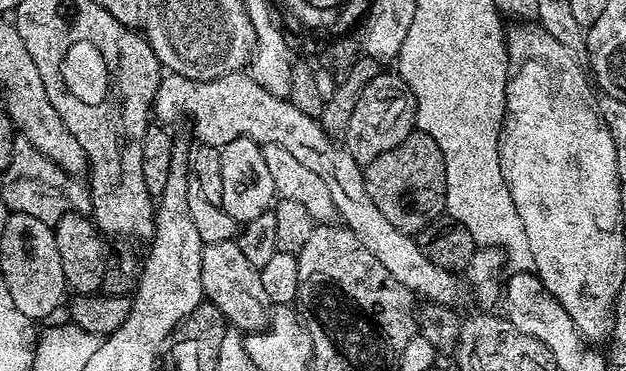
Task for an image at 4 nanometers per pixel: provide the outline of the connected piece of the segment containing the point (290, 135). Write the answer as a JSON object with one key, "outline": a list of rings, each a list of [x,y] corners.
{"outline":[[[247,72],[219,76],[215,80],[191,80],[187,76],[166,73],[162,77],[157,94],[153,97],[151,110],[156,117],[158,114],[162,118],[158,119],[165,124],[175,121],[180,114],[185,118],[193,118],[194,139],[208,146],[220,148],[231,144],[231,140],[249,138],[258,144],[287,148],[287,152],[291,152],[291,156],[295,156],[295,160],[307,164],[307,168],[311,168],[311,172],[315,172],[315,176],[319,176],[323,180],[323,184],[327,184],[340,221],[351,232],[355,232],[361,247],[367,252],[371,252],[371,256],[375,256],[375,260],[379,260],[379,264],[383,264],[383,268],[387,268],[387,272],[391,272],[391,276],[395,276],[395,280],[399,280],[399,284],[407,287],[418,299],[425,298],[421,300],[438,306],[457,308],[460,307],[460,302],[467,298],[467,286],[460,273],[444,270],[431,264],[431,260],[427,260],[427,256],[423,256],[416,237],[397,230],[395,224],[391,224],[391,220],[387,220],[387,216],[383,216],[383,212],[379,212],[379,208],[375,208],[371,196],[367,196],[362,163],[356,162],[340,141],[334,140],[328,135],[318,119],[299,112],[299,109],[295,108],[288,98],[271,96],[271,92],[267,92],[267,88],[263,88],[263,84],[255,84],[255,80]]]}

